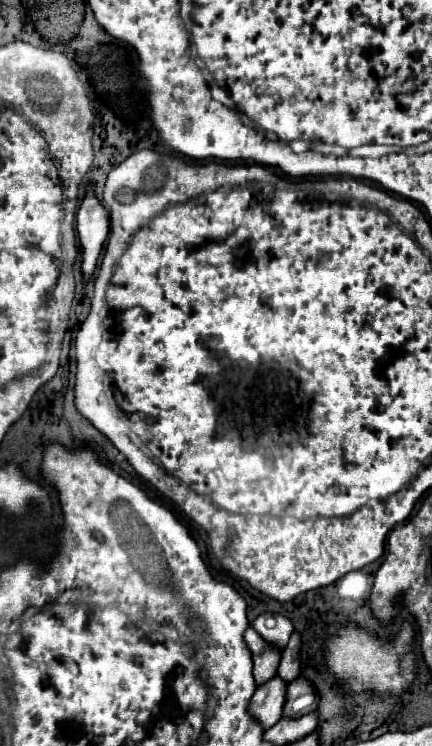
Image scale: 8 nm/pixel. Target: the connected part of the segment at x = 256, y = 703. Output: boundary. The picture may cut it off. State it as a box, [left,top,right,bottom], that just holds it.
[248,676,286,730]

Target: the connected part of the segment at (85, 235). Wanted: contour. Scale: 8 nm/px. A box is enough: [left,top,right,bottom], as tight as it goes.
[76,188,108,284]

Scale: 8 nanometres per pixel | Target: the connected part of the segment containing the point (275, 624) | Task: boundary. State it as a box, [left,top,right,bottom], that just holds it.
[252,614,294,650]

